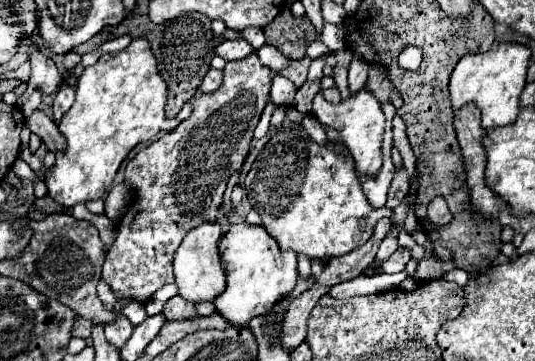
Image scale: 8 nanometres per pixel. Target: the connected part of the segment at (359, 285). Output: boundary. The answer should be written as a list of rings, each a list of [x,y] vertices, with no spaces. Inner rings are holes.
[[[405,271],[397,273],[397,275],[375,275],[375,277],[367,277],[367,275],[361,275],[361,277],[355,277],[347,283],[339,283],[339,285],[333,285],[329,289],[329,295],[335,297],[335,299],[347,299],[347,297],[355,297],[355,295],[369,295],[369,293],[381,293],[381,291],[387,291],[391,287],[397,287],[401,281],[408,276]]]

